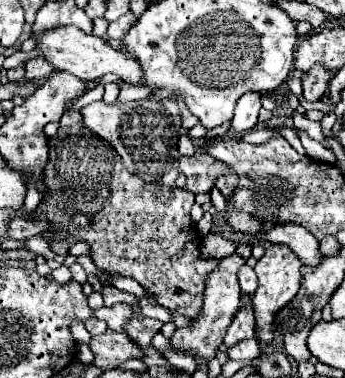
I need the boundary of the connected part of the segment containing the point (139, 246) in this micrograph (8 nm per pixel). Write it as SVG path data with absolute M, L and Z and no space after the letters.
M79 111L63 113L59 131L51 139L49 165L45 167L45 171L45 183L49 185L49 189L53 189L53 197L49 197L49 201L41 201L35 219L47 219L55 225L55 229L63 229L73 237L67 241L49 241L57 255L65 255L71 247L71 241L87 241L91 245L93 263L101 271L133 277L141 287L157 295L159 305L171 311L179 311L189 319L197 317L203 301L203 281L207 273L217 265L217 259L207 261L199 257L201 235L189 217L189 209L195 201L193 193L179 187L169 189L163 185L141 183L137 175L125 169L121 157L113 153L113 147L101 141L101 137L97 137L89 127L83 125L83 115Z

